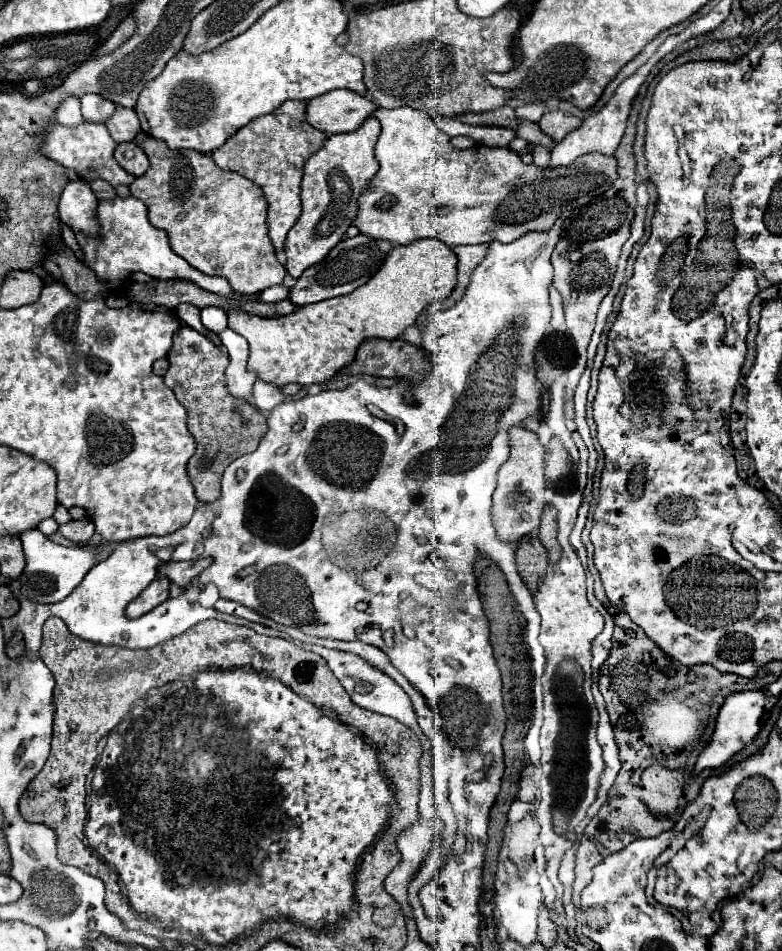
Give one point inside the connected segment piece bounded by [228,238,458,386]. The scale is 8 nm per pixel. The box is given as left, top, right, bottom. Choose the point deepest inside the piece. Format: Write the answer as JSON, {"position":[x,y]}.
{"position":[311,346]}

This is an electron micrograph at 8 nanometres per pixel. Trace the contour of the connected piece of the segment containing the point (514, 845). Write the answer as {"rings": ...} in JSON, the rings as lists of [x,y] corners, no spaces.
{"rings":[[[526,814],[512,828],[512,836],[508,842],[510,860],[522,870],[522,876],[524,876],[524,870],[534,862],[534,848],[536,848],[538,834],[540,834],[540,824],[534,814]]]}

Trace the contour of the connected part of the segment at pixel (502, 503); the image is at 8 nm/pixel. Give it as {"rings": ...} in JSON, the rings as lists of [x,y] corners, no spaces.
{"rings":[[[522,426],[510,428],[510,458],[498,470],[498,488],[494,492],[494,528],[504,542],[516,542],[540,526],[544,500],[544,446],[538,436]]]}

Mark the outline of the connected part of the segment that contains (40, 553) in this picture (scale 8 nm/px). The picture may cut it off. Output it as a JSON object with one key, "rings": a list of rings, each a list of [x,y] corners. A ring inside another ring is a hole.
{"rings":[[[26,530],[20,536],[24,544],[24,554],[26,554],[26,568],[20,576],[22,582],[22,594],[34,602],[50,604],[64,600],[88,574],[88,570],[98,564],[98,550],[96,544],[88,546],[60,546],[50,542],[40,530]]]}

